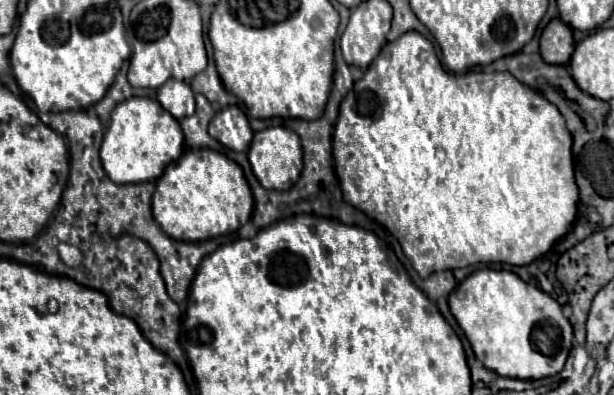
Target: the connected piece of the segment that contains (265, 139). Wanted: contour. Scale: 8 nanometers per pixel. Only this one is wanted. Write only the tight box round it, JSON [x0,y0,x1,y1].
[248,126,302,190]

